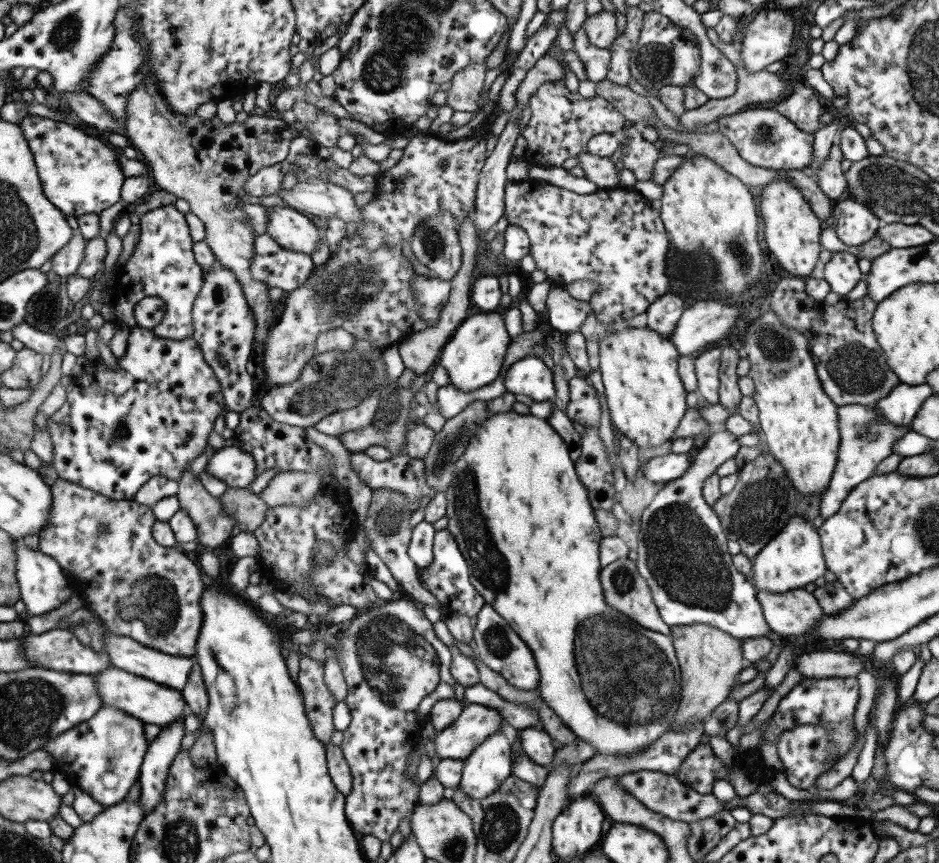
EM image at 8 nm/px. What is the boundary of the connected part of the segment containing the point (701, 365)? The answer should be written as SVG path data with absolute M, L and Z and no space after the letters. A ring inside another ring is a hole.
M711 346L695 355L694 373L699 397L714 405L718 402L720 347Z

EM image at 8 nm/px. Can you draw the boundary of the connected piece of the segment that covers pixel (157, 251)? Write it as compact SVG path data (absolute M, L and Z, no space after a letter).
M164 205L146 211L139 218L139 236L131 256L120 268L114 271L113 284L109 287L111 299L107 307L115 314L112 322L123 322L128 329L133 328L133 308L145 296L158 296L163 301L164 316L151 328L153 336L169 340L183 340L193 334L191 325L191 306L201 282L202 268L195 262L192 252L189 228L184 214L174 205Z

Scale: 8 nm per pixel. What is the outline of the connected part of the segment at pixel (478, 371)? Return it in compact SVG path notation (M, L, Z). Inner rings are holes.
M495 311L480 312L463 319L455 327L448 341L440 349L436 364L447 372L448 384L461 392L471 392L487 386L498 377L510 340L505 330L503 315Z

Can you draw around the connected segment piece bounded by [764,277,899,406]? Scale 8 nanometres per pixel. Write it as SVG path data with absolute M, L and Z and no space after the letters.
M798 277L779 279L770 295L764 307L773 309L783 325L795 328L807 337L809 354L823 393L837 406L872 406L899 384L897 375L885 363L883 349L875 340L870 320L877 302L869 300L869 296L863 295L851 301L839 300L835 305L826 304L807 296L804 281Z

